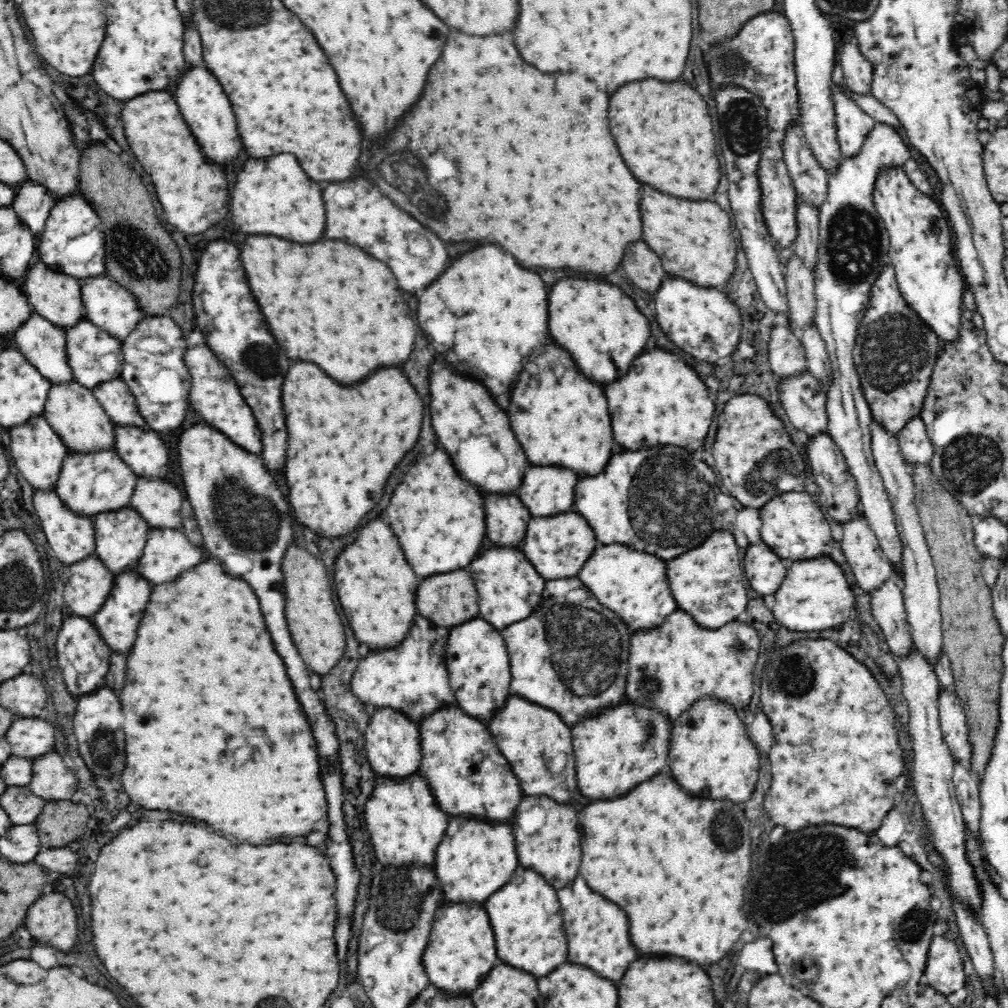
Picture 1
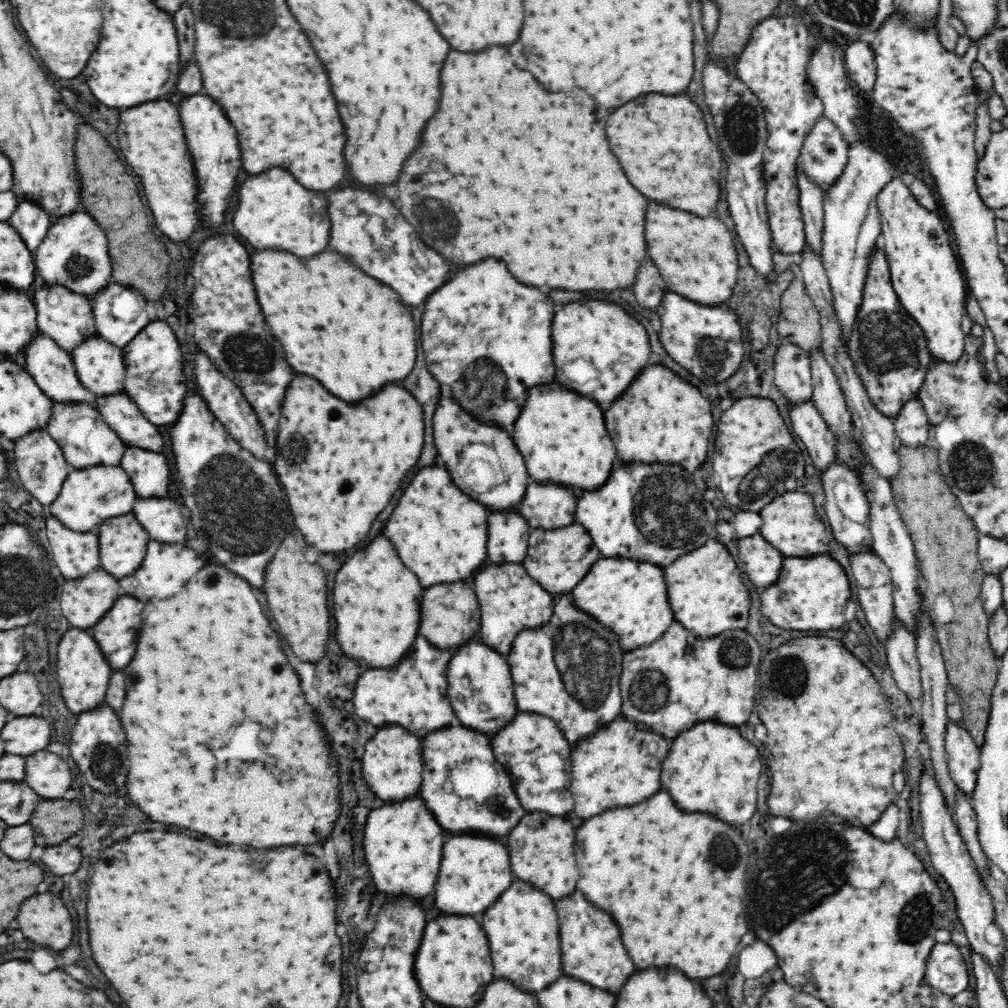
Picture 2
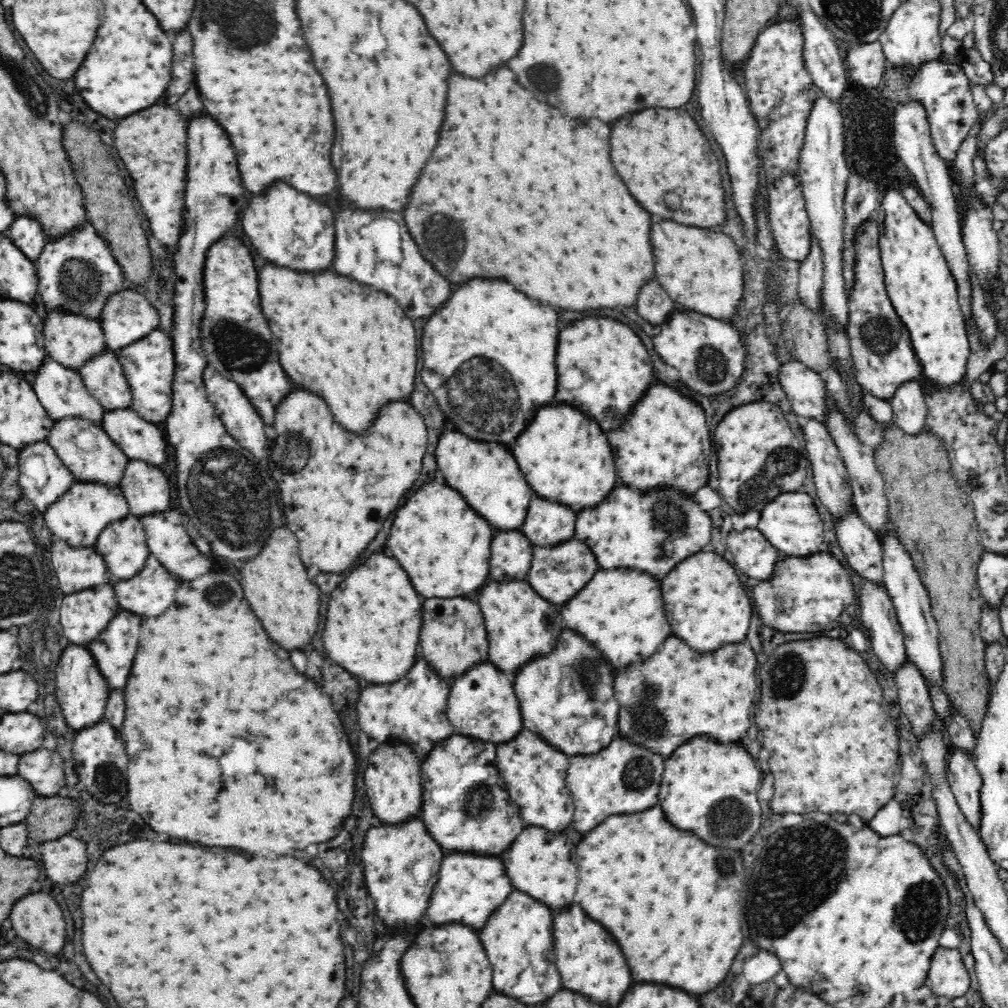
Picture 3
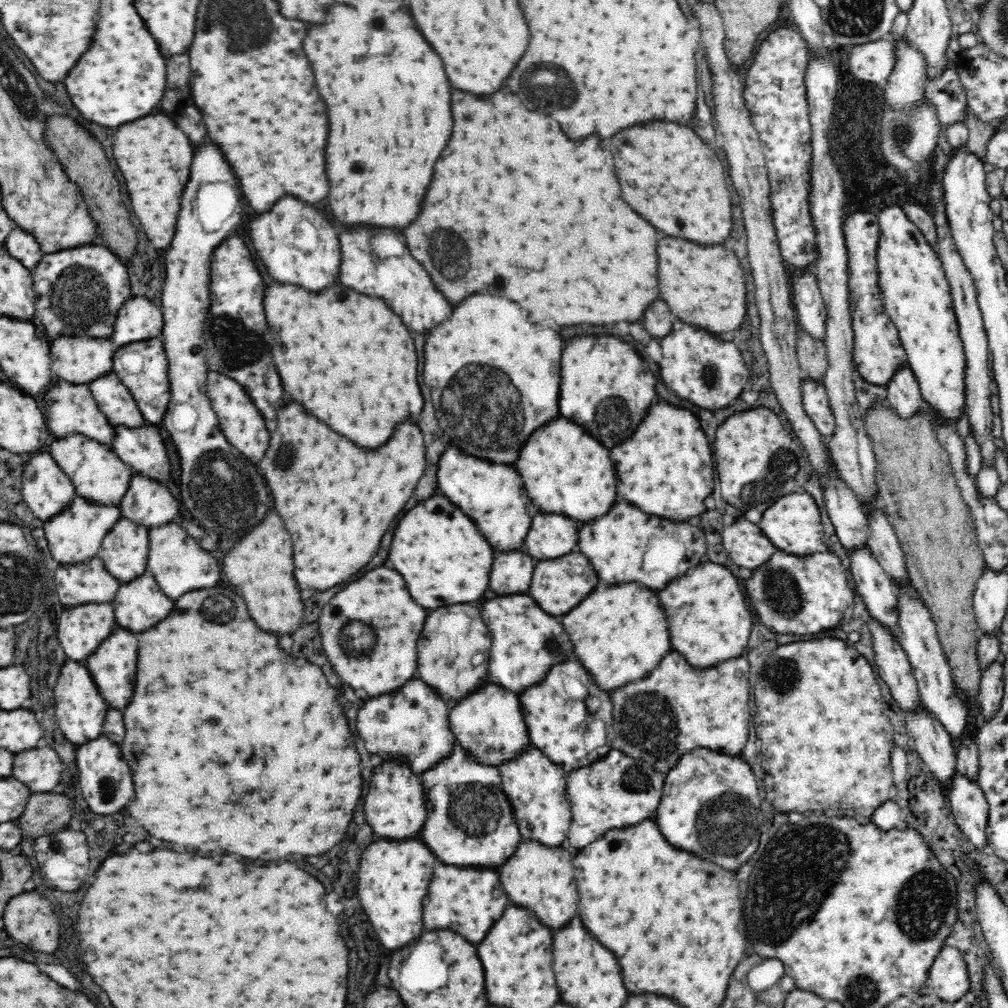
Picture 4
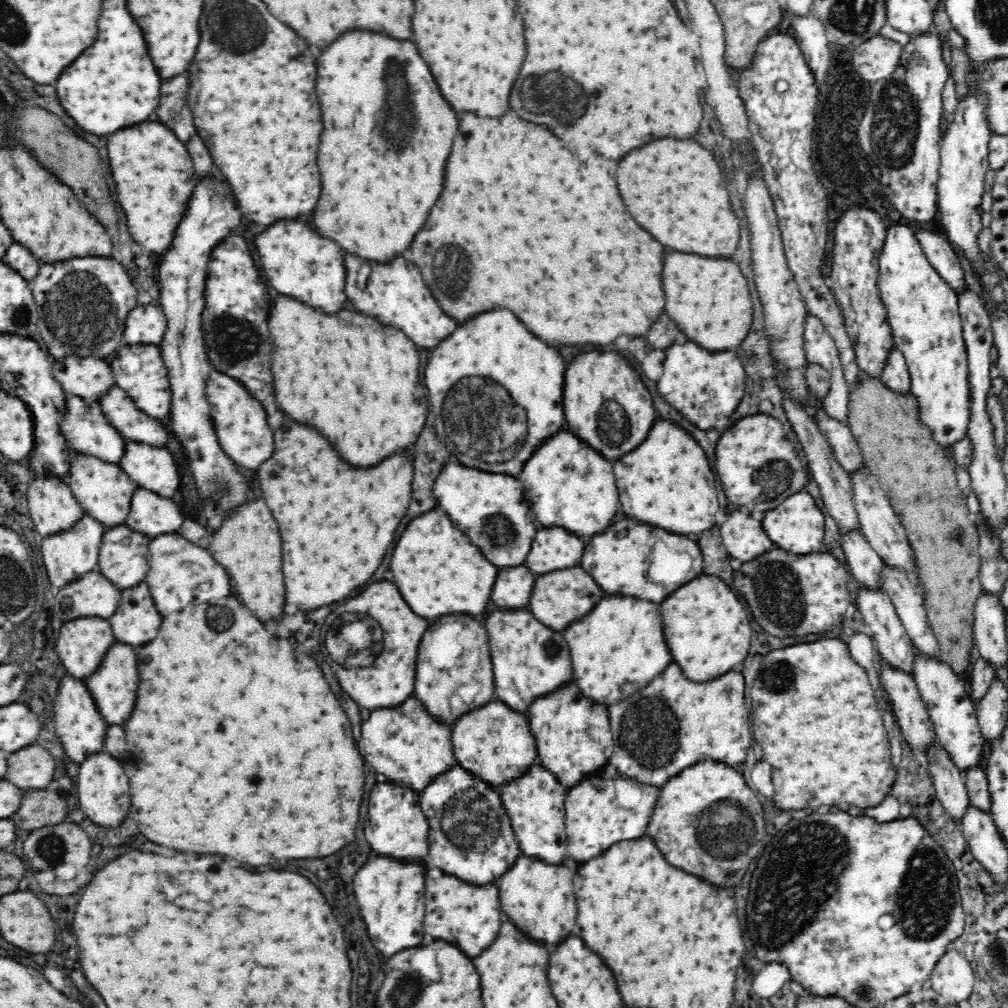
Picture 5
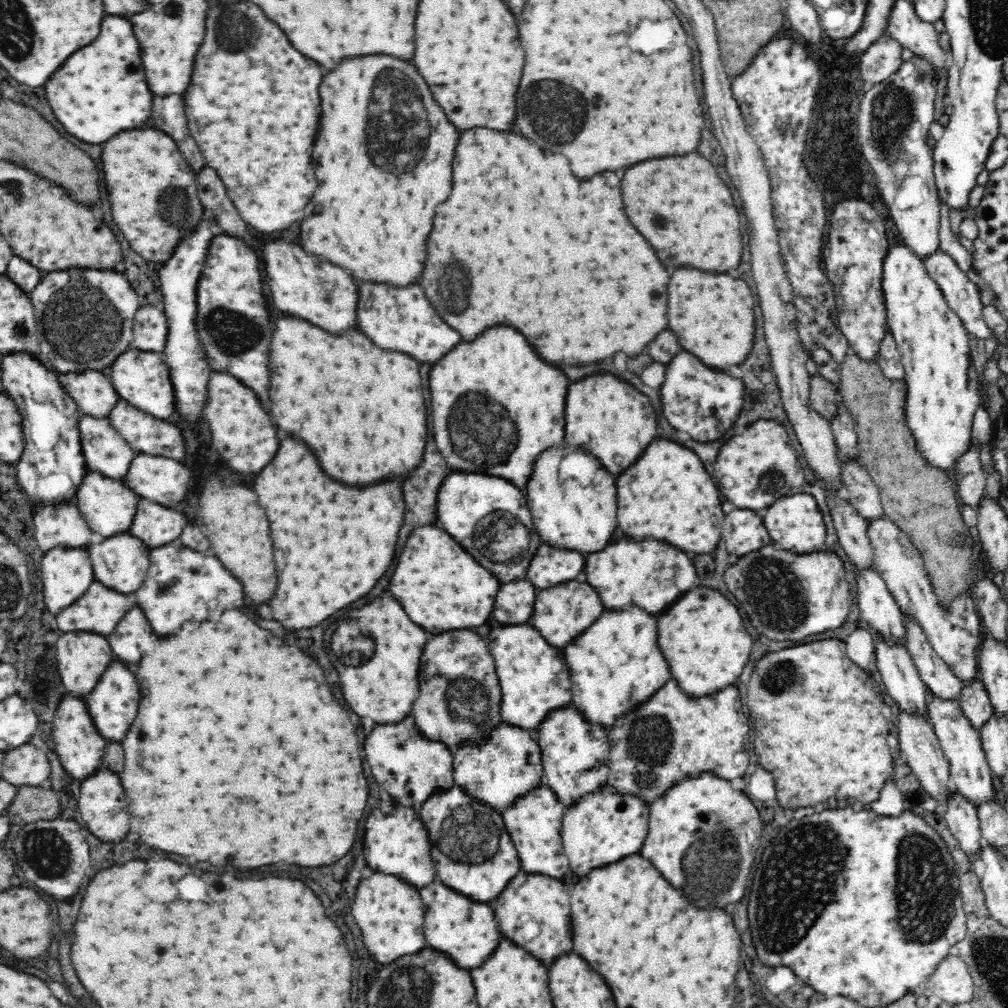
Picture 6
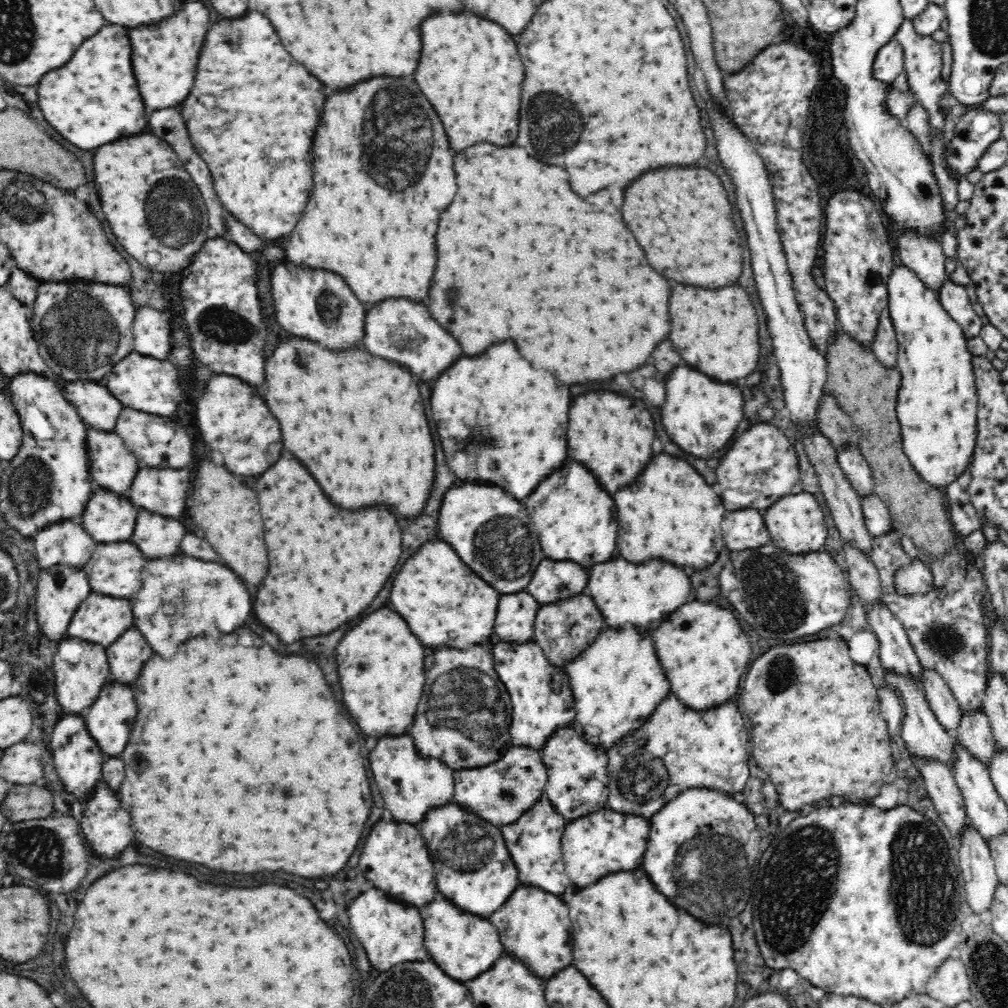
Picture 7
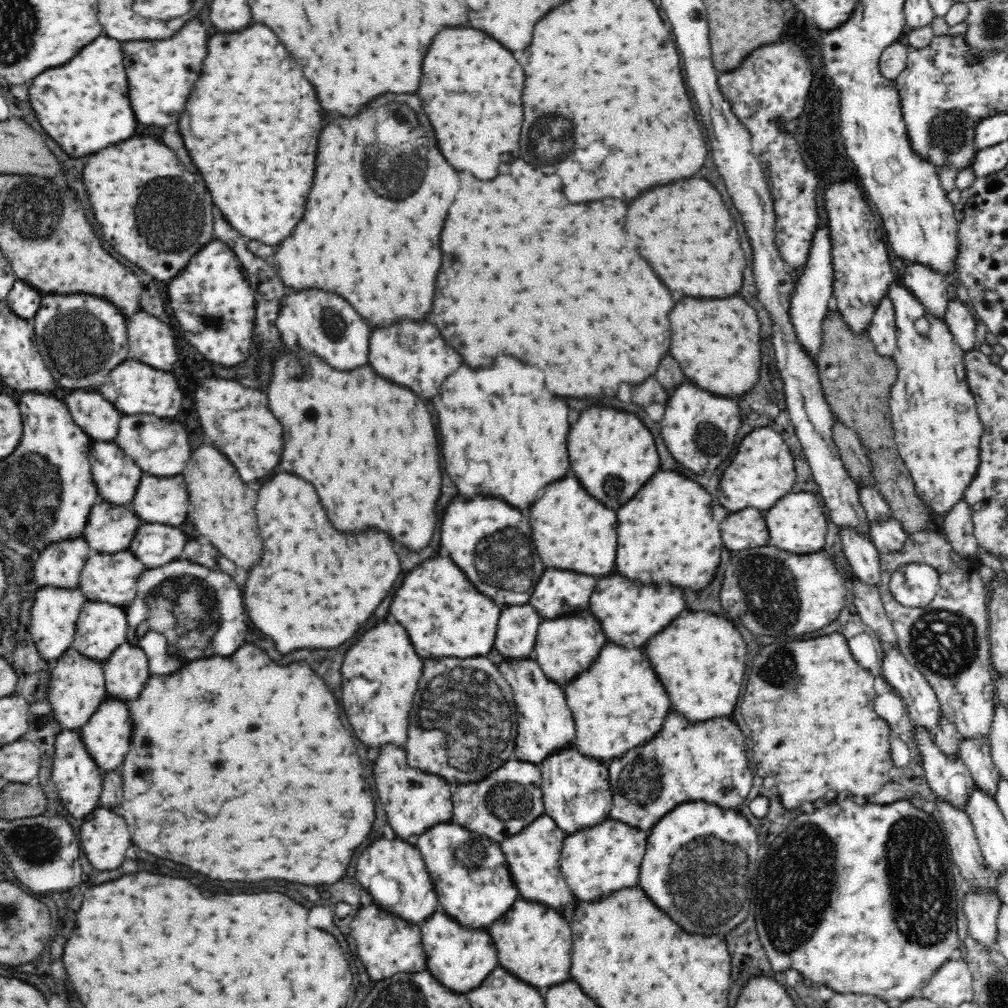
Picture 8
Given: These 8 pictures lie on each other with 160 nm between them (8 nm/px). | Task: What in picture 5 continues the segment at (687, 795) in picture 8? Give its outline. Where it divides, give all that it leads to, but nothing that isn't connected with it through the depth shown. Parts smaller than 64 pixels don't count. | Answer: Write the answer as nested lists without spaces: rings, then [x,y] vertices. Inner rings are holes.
[[[672,664],[660,678],[654,678],[644,690],[636,692],[632,700],[624,699],[607,708],[611,734],[615,741],[609,763],[624,777],[642,784],[662,788],[670,778],[680,774],[680,770],[695,765],[702,760],[718,760],[728,766],[742,764],[752,746],[750,734],[750,712],[744,698],[744,678],[740,672],[728,672],[712,682],[696,684],[690,682],[680,666]]]

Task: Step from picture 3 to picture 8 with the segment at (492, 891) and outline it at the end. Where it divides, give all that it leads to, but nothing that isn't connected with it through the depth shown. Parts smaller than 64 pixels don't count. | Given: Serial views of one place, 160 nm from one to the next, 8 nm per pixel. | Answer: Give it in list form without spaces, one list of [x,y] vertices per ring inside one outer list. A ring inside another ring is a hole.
[[[440,909],[431,916],[432,918],[428,918],[422,924],[422,944],[426,950],[430,974],[444,988],[456,994],[464,994],[478,988],[488,978],[488,974],[498,966],[496,948],[490,934],[480,932],[480,930],[468,930],[450,918],[450,915],[442,914]]]

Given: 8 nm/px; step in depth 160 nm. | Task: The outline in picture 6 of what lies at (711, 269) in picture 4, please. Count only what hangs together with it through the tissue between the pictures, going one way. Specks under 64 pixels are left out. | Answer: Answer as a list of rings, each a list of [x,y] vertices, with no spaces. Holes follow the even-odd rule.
[[[692,268],[676,270],[668,285],[668,320],[670,330],[678,336],[678,342],[686,352],[692,352],[706,366],[728,370],[732,366],[742,364],[751,352],[754,330],[754,295],[743,280],[736,280],[728,274],[704,274]]]

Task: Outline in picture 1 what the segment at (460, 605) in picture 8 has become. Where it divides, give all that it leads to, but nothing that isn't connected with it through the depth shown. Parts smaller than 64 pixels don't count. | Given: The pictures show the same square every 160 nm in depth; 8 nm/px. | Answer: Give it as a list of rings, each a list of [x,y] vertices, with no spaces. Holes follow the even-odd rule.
[[[440,450],[422,458],[406,472],[390,500],[386,518],[408,564],[422,578],[468,568],[468,564],[478,556],[486,536],[482,498],[472,484],[456,474],[448,454]]]

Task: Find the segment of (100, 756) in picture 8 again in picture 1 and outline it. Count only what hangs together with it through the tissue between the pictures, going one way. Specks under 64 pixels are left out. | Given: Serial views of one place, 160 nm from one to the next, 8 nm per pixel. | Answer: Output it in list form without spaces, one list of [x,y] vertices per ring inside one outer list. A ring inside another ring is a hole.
[[[128,569],[128,572],[120,574],[120,576],[115,576],[116,582],[112,587],[110,598],[104,602],[102,610],[98,614],[94,614],[94,627],[98,629],[100,636],[104,638],[104,642],[120,652],[120,654],[126,654],[134,640],[136,640],[136,630],[138,630],[138,624],[140,624],[140,618],[144,614],[144,608],[148,604],[148,598],[150,598],[150,592],[152,592],[152,586],[140,578],[136,572]]]

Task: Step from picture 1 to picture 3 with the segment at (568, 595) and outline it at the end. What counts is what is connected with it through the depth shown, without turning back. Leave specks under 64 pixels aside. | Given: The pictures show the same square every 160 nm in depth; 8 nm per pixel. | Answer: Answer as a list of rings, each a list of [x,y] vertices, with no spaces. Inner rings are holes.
[[[574,632],[560,634],[556,650],[548,658],[539,659],[527,662],[511,678],[519,700],[523,729],[532,731],[569,757],[600,752],[619,736],[620,706],[614,698],[612,668],[592,644]]]

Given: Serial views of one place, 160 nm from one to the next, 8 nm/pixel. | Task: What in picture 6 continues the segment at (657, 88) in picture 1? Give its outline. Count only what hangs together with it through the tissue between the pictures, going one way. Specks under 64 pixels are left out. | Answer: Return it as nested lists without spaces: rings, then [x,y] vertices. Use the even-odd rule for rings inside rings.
[[[690,154],[680,158],[663,158],[637,164],[624,172],[622,200],[634,228],[654,246],[660,262],[666,268],[698,268],[704,272],[726,273],[738,268],[742,256],[740,214],[730,198],[730,192],[720,180],[716,169],[702,156]]]

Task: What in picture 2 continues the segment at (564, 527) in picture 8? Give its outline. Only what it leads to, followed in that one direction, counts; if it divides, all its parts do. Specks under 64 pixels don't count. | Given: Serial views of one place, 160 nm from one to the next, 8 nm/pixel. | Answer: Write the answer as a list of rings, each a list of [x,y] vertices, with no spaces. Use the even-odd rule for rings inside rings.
[[[556,382],[530,390],[512,438],[524,456],[529,478],[546,484],[562,484],[578,490],[578,494],[600,488],[608,480],[616,460],[616,448],[606,432],[602,410],[586,398],[566,392]]]

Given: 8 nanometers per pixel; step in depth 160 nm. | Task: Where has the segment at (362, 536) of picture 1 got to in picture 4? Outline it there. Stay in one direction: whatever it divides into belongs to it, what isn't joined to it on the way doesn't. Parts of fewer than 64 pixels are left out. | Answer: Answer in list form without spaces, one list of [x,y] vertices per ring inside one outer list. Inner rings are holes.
[[[380,566],[364,574],[360,580],[348,584],[340,594],[336,594],[324,606],[320,614],[319,631],[324,652],[332,662],[334,670],[338,672],[338,676],[354,690],[362,688],[366,694],[364,698],[373,699],[384,694],[395,693],[410,678],[416,678],[416,668],[418,668],[416,640],[424,626],[424,620],[426,620],[426,610],[420,608],[410,598],[402,576],[396,570],[388,570]],[[356,620],[362,620],[362,622],[356,622]],[[364,622],[376,632],[376,636]],[[376,638],[378,638],[378,644],[376,644]],[[354,652],[356,654],[370,652],[370,656],[350,658],[348,654],[354,654]]]

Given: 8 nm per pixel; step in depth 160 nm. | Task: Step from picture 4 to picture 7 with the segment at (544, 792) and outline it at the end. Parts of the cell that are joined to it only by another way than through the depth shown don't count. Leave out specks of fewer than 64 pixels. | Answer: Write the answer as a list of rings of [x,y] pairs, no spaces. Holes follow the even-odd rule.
[[[543,796],[516,822],[500,827],[502,838],[518,869],[519,886],[538,887],[556,896],[566,892],[571,880],[566,874],[564,861],[562,861],[561,838],[568,823],[569,821],[564,820],[564,817],[556,812],[552,803]]]

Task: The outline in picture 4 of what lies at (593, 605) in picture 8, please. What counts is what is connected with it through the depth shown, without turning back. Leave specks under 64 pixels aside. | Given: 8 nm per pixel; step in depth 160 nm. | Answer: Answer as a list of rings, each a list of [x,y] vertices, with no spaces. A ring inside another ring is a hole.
[[[616,504],[604,518],[582,524],[577,546],[600,580],[608,584],[636,582],[652,590],[662,590],[674,578],[684,576],[688,570],[703,562],[707,553],[705,534],[697,522],[672,523],[668,519],[648,516],[632,504]]]

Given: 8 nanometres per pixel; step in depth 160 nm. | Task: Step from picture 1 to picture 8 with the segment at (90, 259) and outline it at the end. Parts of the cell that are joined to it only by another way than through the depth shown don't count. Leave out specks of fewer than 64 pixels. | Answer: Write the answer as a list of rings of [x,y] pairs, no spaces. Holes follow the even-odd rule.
[[[86,294],[44,296],[33,318],[36,346],[54,380],[68,390],[100,386],[130,356],[127,319],[108,300]]]

